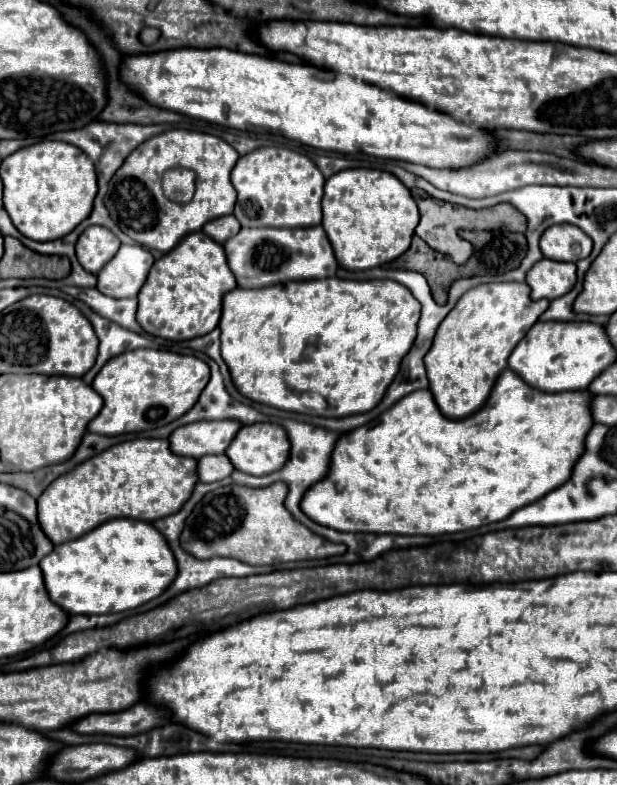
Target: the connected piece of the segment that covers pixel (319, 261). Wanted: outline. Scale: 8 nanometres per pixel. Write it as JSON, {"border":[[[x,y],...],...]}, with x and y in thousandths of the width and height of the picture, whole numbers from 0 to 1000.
{"border":[[[520,287],[491,292],[391,292],[361,315],[387,366],[397,368],[420,368],[478,355],[520,355],[536,353],[546,345],[540,315]]]}

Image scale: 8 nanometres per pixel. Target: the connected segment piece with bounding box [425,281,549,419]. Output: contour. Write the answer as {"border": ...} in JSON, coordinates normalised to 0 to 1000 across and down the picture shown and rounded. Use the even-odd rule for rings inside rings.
{"border":[[[818,358],[818,361],[773,363],[770,368],[760,368],[728,396],[728,401],[718,406],[718,411],[708,419],[702,442],[689,455],[689,468],[692,468],[695,496],[721,531],[750,534],[770,526],[773,521],[780,521],[780,516],[789,511],[806,480],[812,478],[812,473],[822,470],[822,457],[828,447],[870,411],[877,399],[890,391],[890,383],[864,383],[857,376],[861,376],[861,368],[854,361]]]}

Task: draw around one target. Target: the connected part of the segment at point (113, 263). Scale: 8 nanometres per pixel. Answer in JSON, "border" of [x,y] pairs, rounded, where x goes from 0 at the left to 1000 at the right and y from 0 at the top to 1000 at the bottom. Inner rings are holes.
{"border":[[[196,312],[193,322],[160,345],[157,366],[177,378],[222,378],[248,332],[238,317],[225,312]]]}

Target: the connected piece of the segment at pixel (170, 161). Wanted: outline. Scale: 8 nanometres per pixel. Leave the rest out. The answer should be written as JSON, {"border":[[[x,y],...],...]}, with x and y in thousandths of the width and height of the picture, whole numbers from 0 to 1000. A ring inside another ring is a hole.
{"border":[[[300,164],[258,169],[232,180],[232,185],[225,185],[219,195],[212,195],[212,200],[206,200],[206,205],[193,213],[177,233],[170,261],[180,279],[199,292],[199,297],[245,317],[271,322],[306,297],[326,294],[335,282],[378,271],[384,243],[374,236],[371,223],[384,203],[387,195],[348,172]],[[280,213],[297,213],[319,220],[319,243],[313,256],[303,261],[287,261],[264,248],[261,223]]]}

